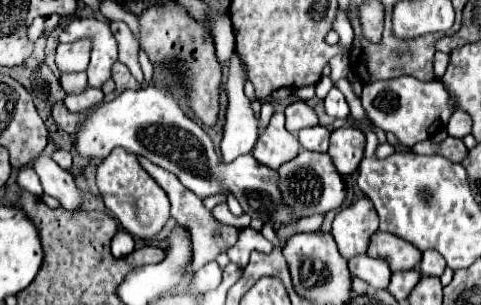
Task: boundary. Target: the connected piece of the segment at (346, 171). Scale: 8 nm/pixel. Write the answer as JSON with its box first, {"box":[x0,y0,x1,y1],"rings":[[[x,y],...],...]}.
{"box":[329,127,365,175],"rings":[[[339,127],[331,133],[329,155],[341,175],[351,175],[357,171],[365,149],[365,135],[355,127]]]}

